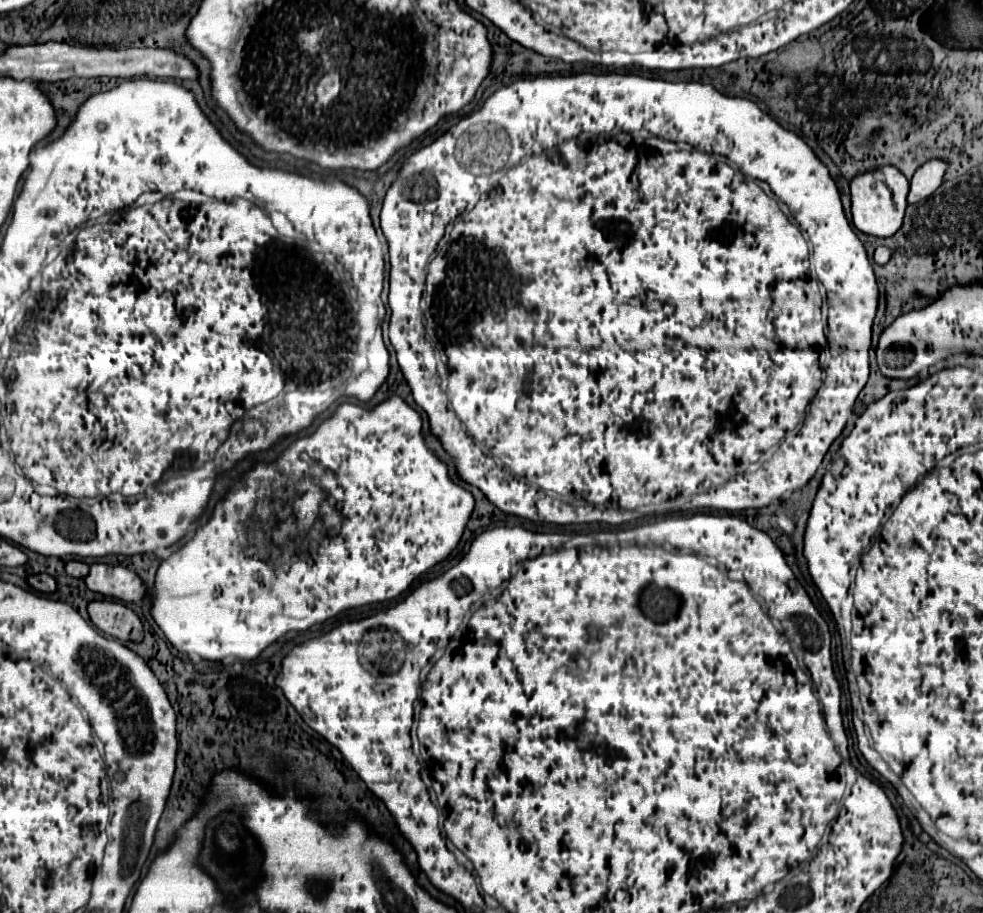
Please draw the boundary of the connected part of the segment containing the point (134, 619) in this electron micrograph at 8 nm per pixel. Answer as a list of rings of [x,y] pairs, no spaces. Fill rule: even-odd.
[[[94,600],[88,606],[90,620],[96,628],[118,640],[140,640],[144,638],[144,626],[136,612],[122,602]]]

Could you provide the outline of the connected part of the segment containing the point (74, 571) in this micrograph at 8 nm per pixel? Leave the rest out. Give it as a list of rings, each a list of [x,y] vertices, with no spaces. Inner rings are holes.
[[[68,562],[66,564],[66,574],[74,576],[74,578],[86,578],[88,570],[90,570],[90,566],[84,562]]]

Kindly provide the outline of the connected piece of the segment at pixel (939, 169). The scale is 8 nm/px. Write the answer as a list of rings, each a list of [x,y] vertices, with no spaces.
[[[932,158],[928,162],[924,162],[912,176],[910,180],[910,194],[908,194],[908,204],[916,204],[922,198],[928,198],[930,194],[934,194],[940,184],[944,182],[944,174],[948,162],[944,158]]]

